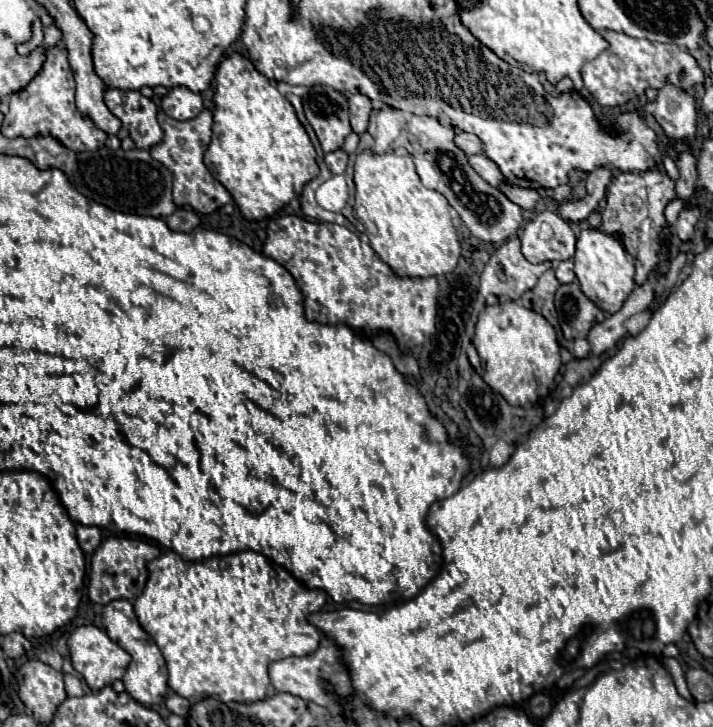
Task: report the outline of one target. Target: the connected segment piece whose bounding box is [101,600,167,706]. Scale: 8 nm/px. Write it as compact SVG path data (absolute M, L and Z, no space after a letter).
M115 600L115 602L105 604L103 612L101 612L101 622L103 622L103 628L105 628L107 636L115 644L119 644L125 652L129 652L129 656L131 656L131 662L129 662L127 672L123 676L125 690L137 702L143 702L143 706L159 704L167 694L167 666L165 666L165 660L163 660L163 654L155 646L153 638L139 626L137 616L133 612L133 602L131 600Z

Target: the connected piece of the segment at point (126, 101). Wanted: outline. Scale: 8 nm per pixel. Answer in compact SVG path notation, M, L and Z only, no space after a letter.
M105 90L105 104L129 130L129 136L139 150L151 150L163 140L163 130L157 122L157 106L141 92Z

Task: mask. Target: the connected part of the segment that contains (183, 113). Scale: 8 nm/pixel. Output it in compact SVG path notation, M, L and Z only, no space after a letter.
M177 86L177 88L171 88L169 94L161 100L161 108L165 110L167 116L175 120L191 120L203 110L203 100L199 94L183 86Z

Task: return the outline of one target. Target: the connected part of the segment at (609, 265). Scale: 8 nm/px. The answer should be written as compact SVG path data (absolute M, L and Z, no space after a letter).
M595 228L581 230L575 248L577 248L575 250L575 276L579 280L581 290L603 312L615 314L635 288L635 282L633 282L635 260L633 260L633 256L625 250L623 242L617 236L607 234L599 228L597 230Z

